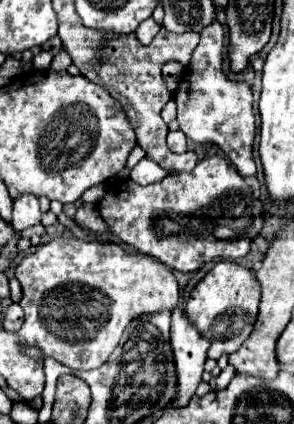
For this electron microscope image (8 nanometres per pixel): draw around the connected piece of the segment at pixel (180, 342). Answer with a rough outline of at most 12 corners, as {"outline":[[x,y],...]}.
{"outline":[[181,308],[171,314],[171,348],[183,408],[201,382],[207,338]]}

